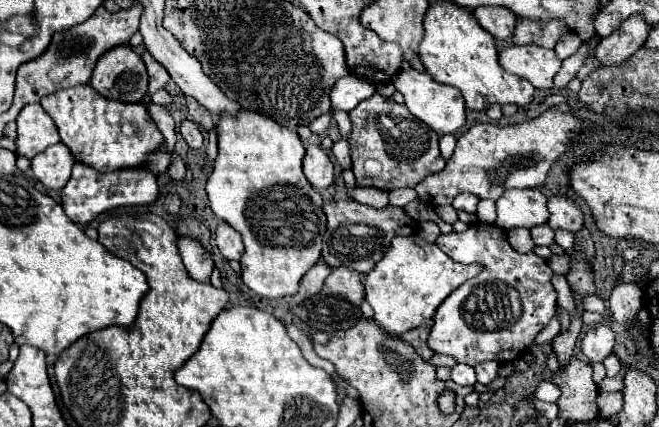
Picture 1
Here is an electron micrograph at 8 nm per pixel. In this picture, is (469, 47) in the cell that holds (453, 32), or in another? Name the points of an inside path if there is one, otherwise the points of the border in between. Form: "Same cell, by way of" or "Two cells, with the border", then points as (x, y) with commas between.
Same cell, by way of (459, 40)

